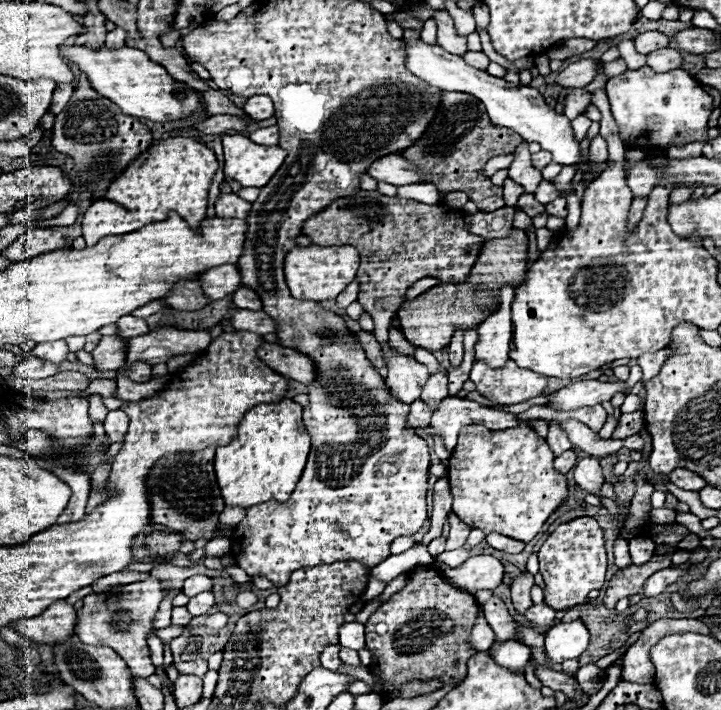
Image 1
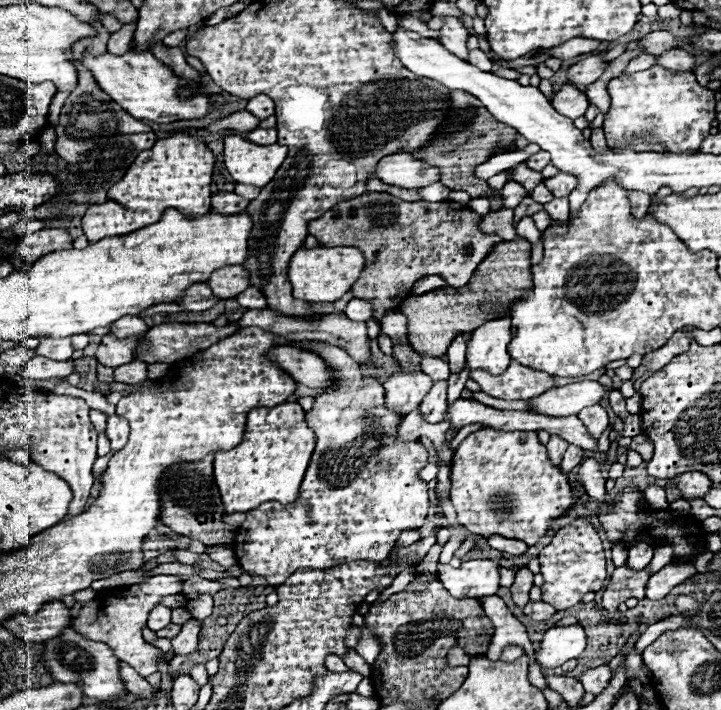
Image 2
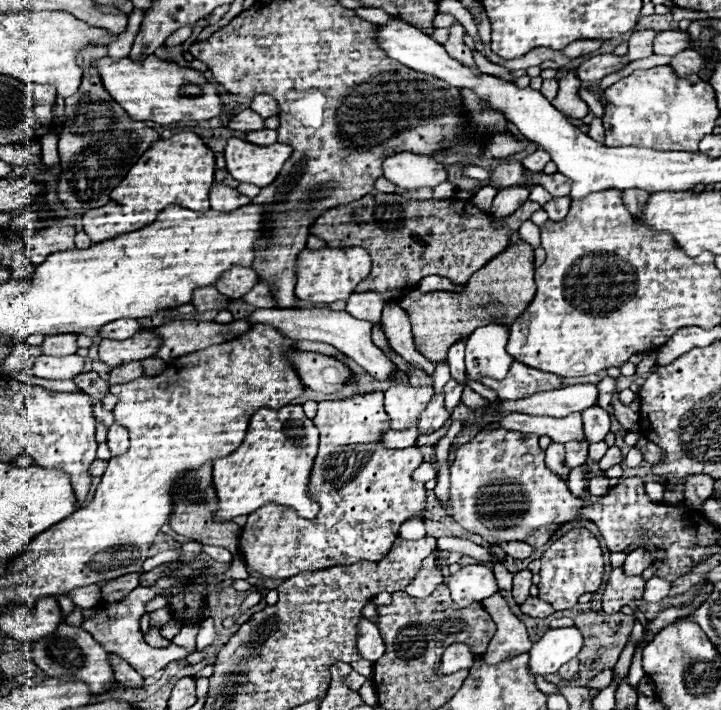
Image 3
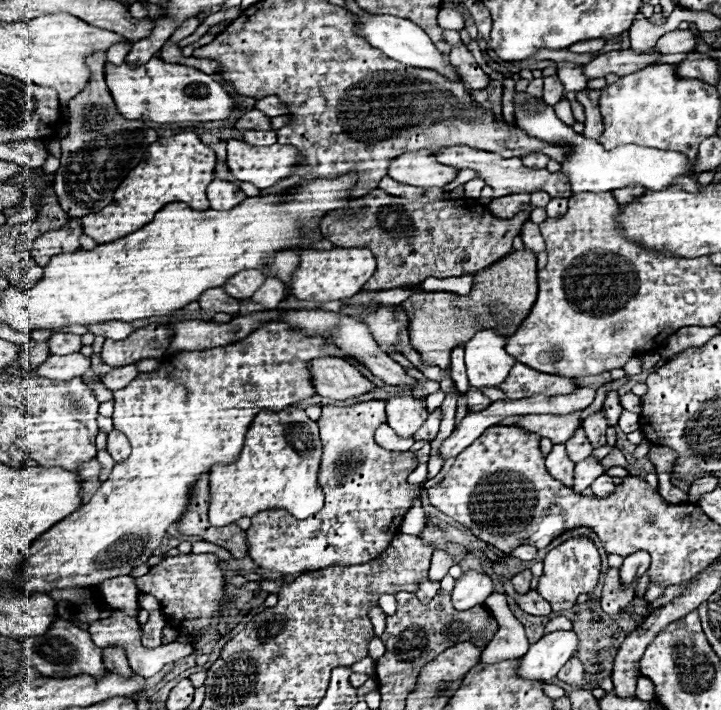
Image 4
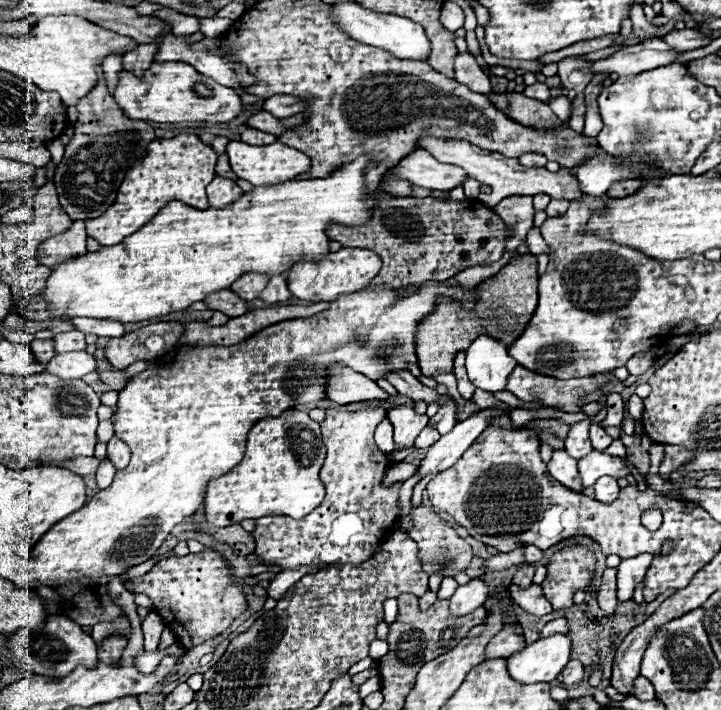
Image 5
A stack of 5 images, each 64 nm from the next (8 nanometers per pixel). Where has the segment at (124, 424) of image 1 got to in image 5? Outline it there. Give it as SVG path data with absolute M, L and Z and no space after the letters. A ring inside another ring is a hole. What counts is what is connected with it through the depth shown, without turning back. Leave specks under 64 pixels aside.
M114 436L108 442L108 458L110 458L110 462L114 464L116 470L122 470L122 468L126 468L128 460L130 460L130 448L120 438Z

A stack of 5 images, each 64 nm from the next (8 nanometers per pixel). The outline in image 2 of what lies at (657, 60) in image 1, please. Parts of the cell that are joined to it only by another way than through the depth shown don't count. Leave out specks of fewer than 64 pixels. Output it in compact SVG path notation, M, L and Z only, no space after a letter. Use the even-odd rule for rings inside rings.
M678 48L678 50L670 50L666 54L660 54L658 66L664 66L664 68L674 70L674 72L692 72L696 66L696 60L694 60L692 52Z

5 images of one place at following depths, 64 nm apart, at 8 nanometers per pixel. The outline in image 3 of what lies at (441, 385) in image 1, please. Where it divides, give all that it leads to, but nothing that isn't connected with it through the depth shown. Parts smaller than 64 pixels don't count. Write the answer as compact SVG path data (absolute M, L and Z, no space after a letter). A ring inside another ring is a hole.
M444 392L440 396L436 396L432 402L428 402L426 410L422 412L422 418L418 422L418 430L420 434L432 434L436 430L442 428L442 424L448 420L448 412L444 408Z

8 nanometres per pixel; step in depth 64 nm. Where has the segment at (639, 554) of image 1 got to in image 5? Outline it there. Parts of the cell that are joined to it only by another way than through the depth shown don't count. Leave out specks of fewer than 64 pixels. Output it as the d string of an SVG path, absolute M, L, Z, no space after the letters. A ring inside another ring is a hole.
M640 554L630 560L622 560L618 566L618 600L628 602L632 600L632 594L636 586L644 580L644 574L650 566L654 556L650 554Z

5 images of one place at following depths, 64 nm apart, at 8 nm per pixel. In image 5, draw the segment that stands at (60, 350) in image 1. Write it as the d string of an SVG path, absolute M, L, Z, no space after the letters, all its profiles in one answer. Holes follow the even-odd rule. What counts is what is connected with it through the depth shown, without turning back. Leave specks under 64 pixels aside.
M70 330L70 332L60 332L54 336L56 342L56 352L64 354L64 352L78 352L86 348L86 338L82 332L78 330Z

